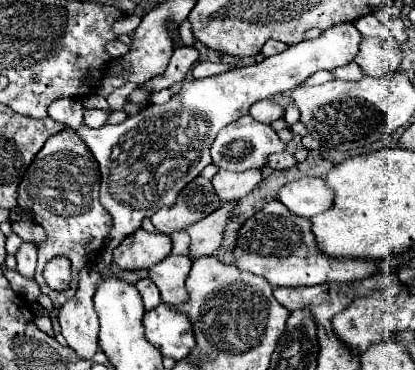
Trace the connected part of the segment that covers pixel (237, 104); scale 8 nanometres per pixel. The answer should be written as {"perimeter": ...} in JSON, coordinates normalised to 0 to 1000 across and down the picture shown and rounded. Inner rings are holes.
{"perimeter":[[[822,62],[778,84],[764,105],[701,122],[692,138],[639,154],[629,170],[561,186],[518,208],[446,219],[436,246],[422,251],[402,278],[359,284],[345,295],[345,305],[311,311],[287,338],[214,349],[200,338],[195,268],[161,262],[128,273],[113,300],[118,316],[181,349],[190,370],[210,381],[210,397],[229,419],[243,457],[243,554],[267,576],[272,614],[234,716],[272,716],[267,673],[330,624],[349,586],[364,586],[388,559],[417,554],[436,511],[508,441],[504,403],[528,349],[595,311],[614,273],[701,246],[759,192],[802,192],[846,170],[865,143],[870,105],[875,95],[851,62]]]}

